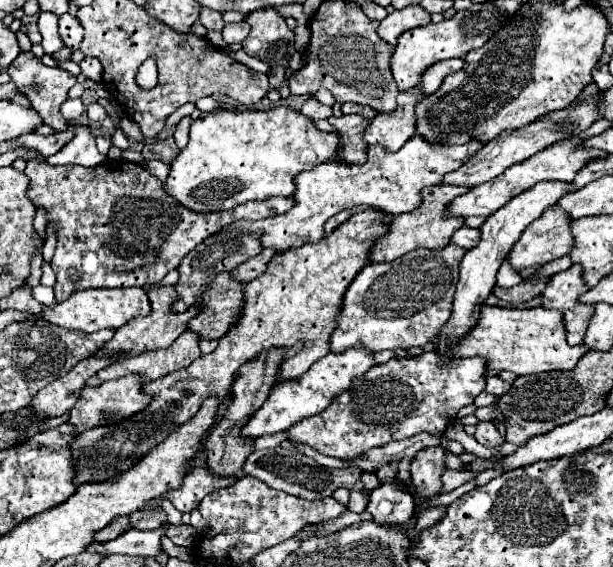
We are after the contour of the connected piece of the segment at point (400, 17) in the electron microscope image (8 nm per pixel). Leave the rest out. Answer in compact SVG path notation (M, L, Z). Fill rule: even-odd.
M407 6L403 10L393 10L391 14L387 14L385 20L379 22L379 28L377 28L377 34L391 46L397 44L397 38L411 30L411 28L417 28L417 26L425 26L429 24L431 18L429 14L419 8L419 6Z

